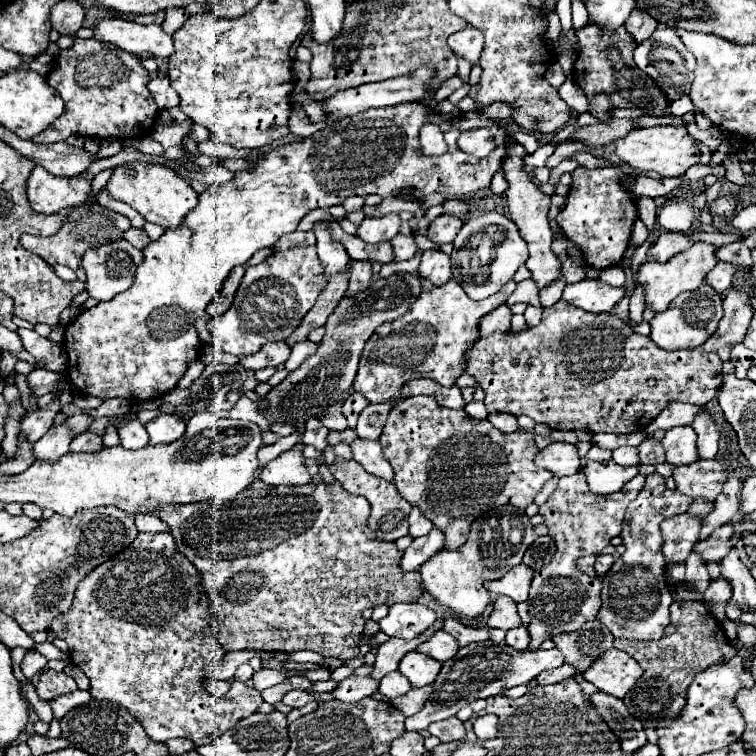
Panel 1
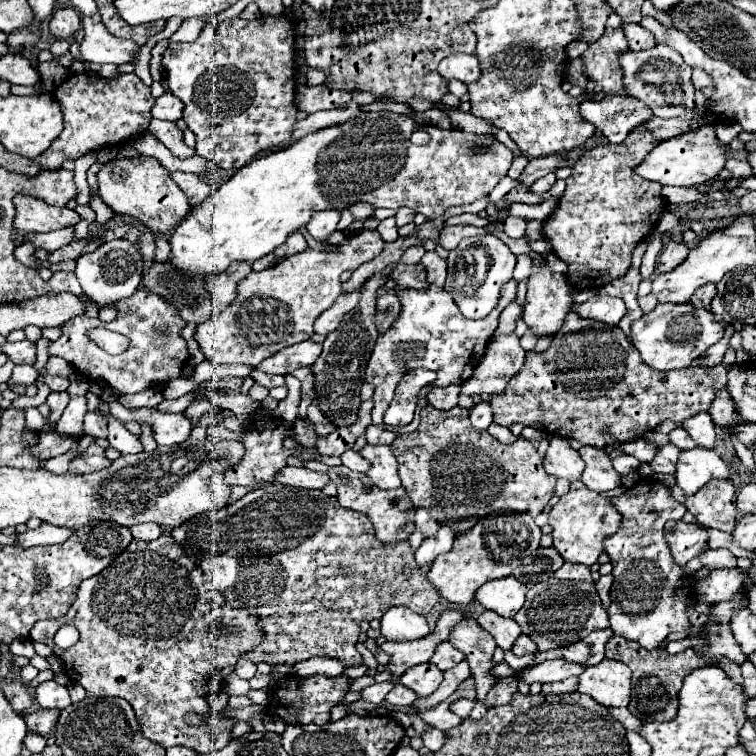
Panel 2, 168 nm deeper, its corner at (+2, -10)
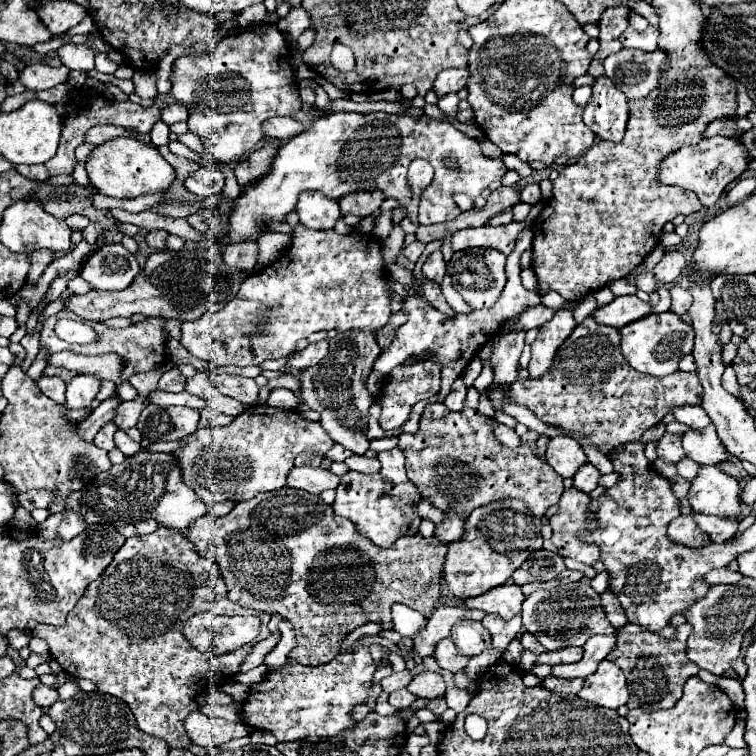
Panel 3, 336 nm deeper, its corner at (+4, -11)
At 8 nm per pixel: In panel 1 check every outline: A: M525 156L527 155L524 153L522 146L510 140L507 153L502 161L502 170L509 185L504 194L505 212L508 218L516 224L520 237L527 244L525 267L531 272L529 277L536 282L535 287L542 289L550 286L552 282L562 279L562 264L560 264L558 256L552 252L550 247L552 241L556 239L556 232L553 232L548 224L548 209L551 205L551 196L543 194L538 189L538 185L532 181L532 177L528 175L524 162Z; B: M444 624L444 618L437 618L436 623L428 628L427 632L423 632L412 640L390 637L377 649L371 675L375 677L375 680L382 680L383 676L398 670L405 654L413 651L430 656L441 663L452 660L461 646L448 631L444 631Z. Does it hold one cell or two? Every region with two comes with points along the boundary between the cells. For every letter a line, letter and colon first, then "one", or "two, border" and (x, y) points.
A: one
B: two, border (442, 629), (440, 628), (427, 640), (420, 643), (415, 648), (416, 650)

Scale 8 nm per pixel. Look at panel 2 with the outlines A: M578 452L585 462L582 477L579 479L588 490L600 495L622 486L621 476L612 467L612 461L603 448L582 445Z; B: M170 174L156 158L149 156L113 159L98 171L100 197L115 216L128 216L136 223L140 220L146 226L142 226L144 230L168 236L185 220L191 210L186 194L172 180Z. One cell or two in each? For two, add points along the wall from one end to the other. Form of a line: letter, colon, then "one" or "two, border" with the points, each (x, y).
A: one
B: one

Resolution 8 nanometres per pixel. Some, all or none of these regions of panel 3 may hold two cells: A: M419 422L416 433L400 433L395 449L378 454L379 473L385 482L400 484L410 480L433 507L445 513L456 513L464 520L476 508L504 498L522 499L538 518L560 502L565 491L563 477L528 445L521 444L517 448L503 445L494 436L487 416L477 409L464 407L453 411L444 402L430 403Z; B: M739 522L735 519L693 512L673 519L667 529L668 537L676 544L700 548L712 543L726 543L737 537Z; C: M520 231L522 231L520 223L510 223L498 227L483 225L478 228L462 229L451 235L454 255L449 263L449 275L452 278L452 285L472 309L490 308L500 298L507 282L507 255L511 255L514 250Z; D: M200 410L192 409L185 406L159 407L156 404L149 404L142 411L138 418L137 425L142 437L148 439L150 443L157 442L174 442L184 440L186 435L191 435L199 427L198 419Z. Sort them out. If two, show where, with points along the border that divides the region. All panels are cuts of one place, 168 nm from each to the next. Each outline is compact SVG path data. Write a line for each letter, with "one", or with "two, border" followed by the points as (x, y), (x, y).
A: two, border (398, 446), (404, 455), (405, 473), (409, 479)
B: two, border (693, 514), (692, 518), (711, 541)
C: two, border (454, 252), (474, 247), (485, 247), (496, 248), (506, 256)
D: one

